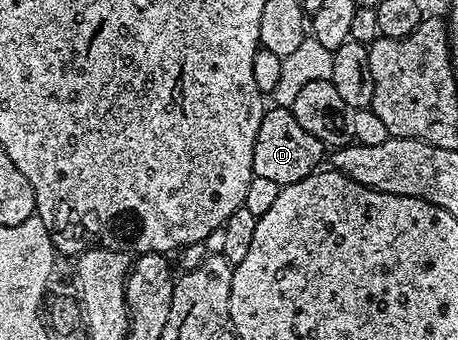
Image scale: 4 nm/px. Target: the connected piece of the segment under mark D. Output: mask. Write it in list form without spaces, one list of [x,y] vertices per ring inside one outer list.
[[[272,105],[265,110],[262,125],[258,125],[258,137],[254,137],[253,175],[266,177],[270,181],[278,181],[280,187],[285,187],[313,174],[323,164],[320,163],[323,159],[325,162],[324,143],[318,141],[318,137],[306,133],[302,125],[298,125],[298,120],[294,118],[291,109]]]

